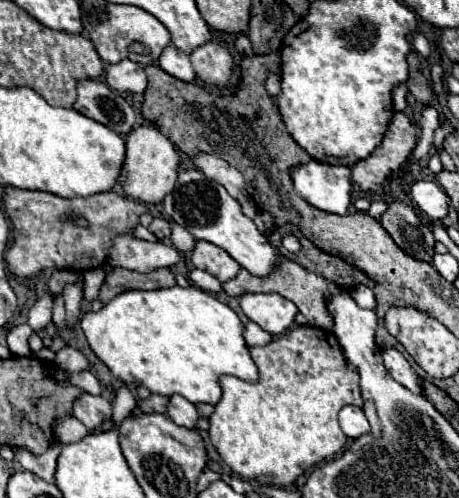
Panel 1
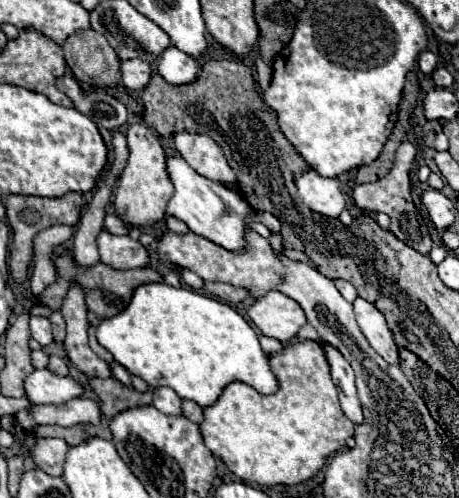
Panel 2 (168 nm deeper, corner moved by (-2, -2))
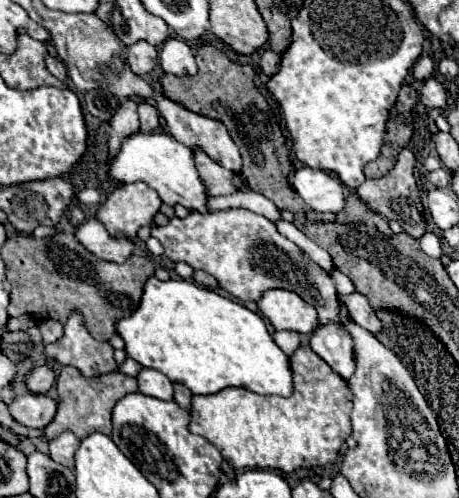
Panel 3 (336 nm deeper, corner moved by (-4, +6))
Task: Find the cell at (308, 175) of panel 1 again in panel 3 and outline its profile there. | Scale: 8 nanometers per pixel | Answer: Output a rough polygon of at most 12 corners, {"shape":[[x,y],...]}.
{"shape":[[303,166],[295,192],[315,212],[341,212],[343,182]]}

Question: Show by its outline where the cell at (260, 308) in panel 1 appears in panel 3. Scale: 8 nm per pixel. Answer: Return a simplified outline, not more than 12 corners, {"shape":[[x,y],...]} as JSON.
{"shape":[[267,290],[257,308],[275,330],[311,334],[315,308],[289,290]]}

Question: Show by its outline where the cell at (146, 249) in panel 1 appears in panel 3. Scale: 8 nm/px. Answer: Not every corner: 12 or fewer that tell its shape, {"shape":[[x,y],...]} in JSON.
{"shape":[[95,216],[75,236],[95,256],[123,264],[135,248],[127,236],[109,236]]}

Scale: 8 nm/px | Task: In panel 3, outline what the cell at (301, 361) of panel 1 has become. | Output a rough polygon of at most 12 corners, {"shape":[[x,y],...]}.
{"shape":[[309,346],[293,394],[193,396],[189,430],[233,468],[333,462],[347,382]]}

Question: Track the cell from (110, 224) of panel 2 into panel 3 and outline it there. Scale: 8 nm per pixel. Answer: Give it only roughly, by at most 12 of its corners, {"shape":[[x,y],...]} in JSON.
{"shape":[[81,190],[77,194],[83,204],[99,204],[103,202],[99,190]]}

